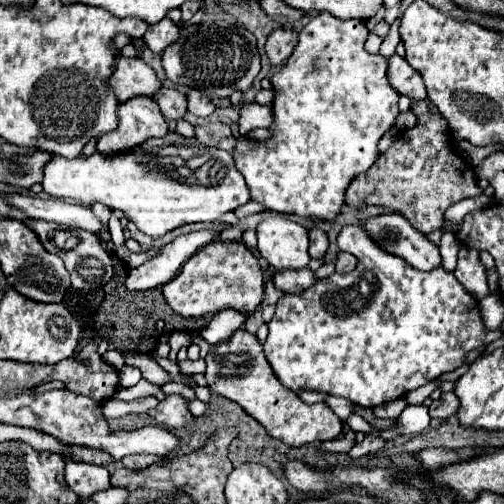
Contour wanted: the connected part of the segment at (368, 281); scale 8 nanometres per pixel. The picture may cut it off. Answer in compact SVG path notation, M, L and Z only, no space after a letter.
M343 226L343 230L337 236L337 246L339 246L341 252L349 252L349 254L357 256L357 260L359 260L357 268L351 274L337 274L335 272L329 278L319 280L315 286L311 286L309 290L305 290L301 294L283 294L277 302L277 310L275 310L273 320L267 324L269 326L269 336L263 344L265 358L269 360L269 364L275 372L275 376L279 378L279 382L285 388L289 388L291 392L301 394L303 390L315 390L315 392L325 392L325 394L335 394L335 396L347 398L349 402L353 402L357 406L363 406L363 408L375 408L375 406L381 406L385 402L391 402L391 400L397 400L397 398L409 394L411 390L427 384L429 380L441 376L443 372L453 372L455 368L459 368L465 362L465 358L471 350L487 346L493 340L503 336L503 332L499 328L497 330L487 330L485 328L483 318L481 318L481 310L479 310L479 302L457 282L453 272L449 272L445 268L433 268L429 272L415 270L403 258L387 254L381 248L377 248L373 244L373 240L367 236L367 232L363 232L359 226Z

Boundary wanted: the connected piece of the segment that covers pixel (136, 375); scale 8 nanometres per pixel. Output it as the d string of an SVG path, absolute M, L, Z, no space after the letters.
M123 365L119 370L119 385L125 388L132 387L140 381L140 371L132 366Z

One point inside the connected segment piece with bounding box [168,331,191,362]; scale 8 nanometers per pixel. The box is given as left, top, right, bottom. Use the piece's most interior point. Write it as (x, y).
(177, 339)

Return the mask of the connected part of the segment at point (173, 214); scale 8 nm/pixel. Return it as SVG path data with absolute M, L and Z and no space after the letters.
M167 132L163 138L149 138L141 146L119 154L95 152L91 156L79 156L73 160L55 154L43 168L41 184L49 196L57 196L61 200L75 200L81 206L101 202L111 210L119 210L143 234L149 234L153 238L159 238L183 224L215 222L225 212L231 212L249 202L245 178L237 170L235 160L229 152L203 146L197 138L185 138L175 132Z

